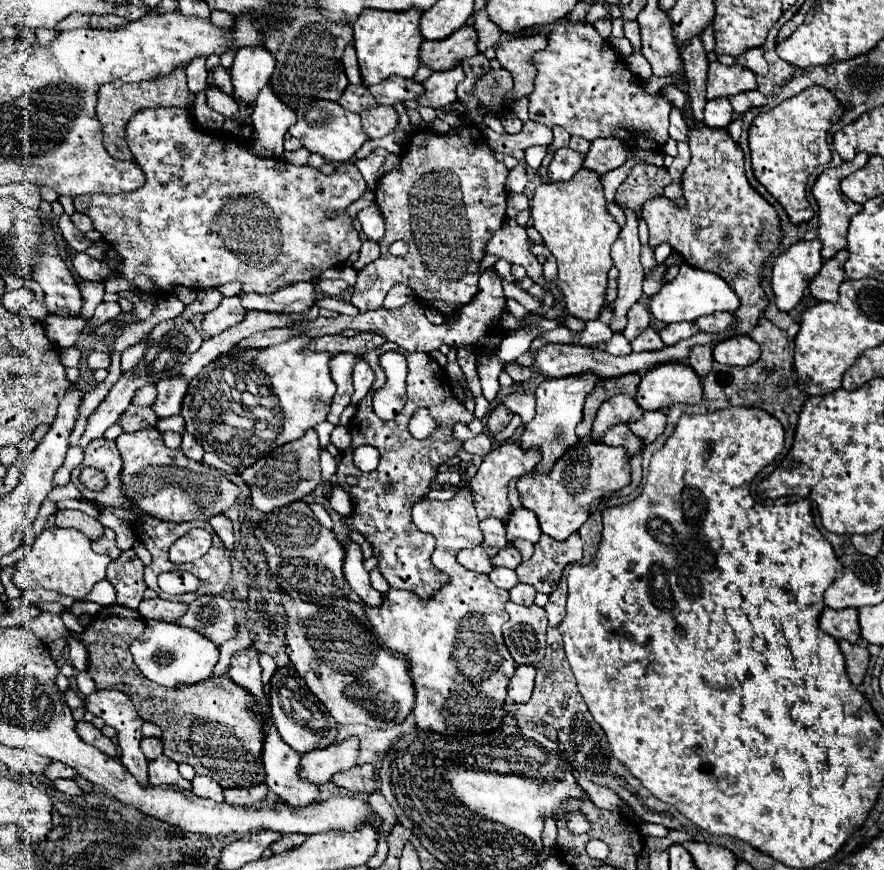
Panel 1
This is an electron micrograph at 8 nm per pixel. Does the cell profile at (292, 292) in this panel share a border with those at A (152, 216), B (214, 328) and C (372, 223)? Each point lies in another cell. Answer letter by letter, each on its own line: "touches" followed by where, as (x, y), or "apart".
A: touches (278, 287)
B: touches (241, 302)
C: apart

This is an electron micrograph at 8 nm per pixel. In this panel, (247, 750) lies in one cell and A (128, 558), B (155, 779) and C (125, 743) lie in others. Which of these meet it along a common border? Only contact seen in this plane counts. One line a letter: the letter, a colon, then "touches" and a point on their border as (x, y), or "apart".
A: touches (126, 607)
B: touches (170, 758)
C: touches (128, 696)

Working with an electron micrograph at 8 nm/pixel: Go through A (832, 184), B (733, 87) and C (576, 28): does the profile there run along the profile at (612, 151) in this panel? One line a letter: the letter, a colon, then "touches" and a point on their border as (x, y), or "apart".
A: apart
B: apart
C: touches (615, 137)

